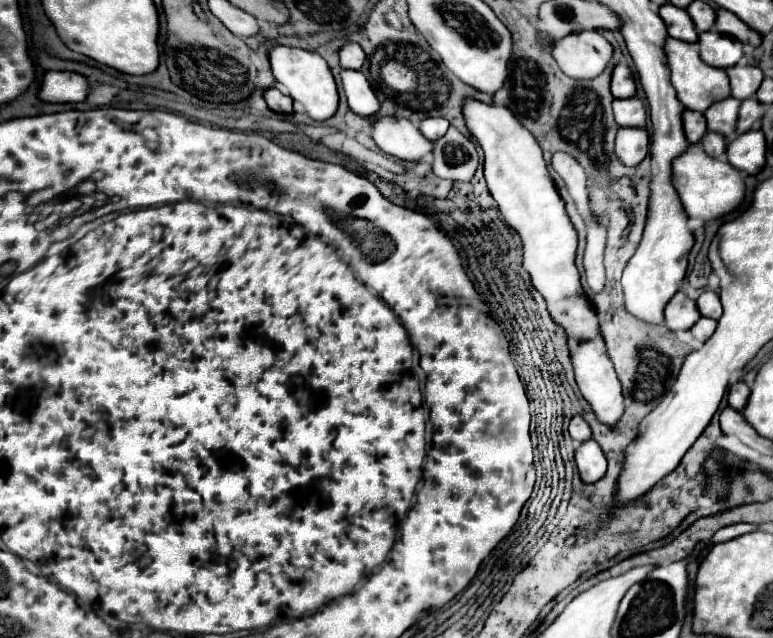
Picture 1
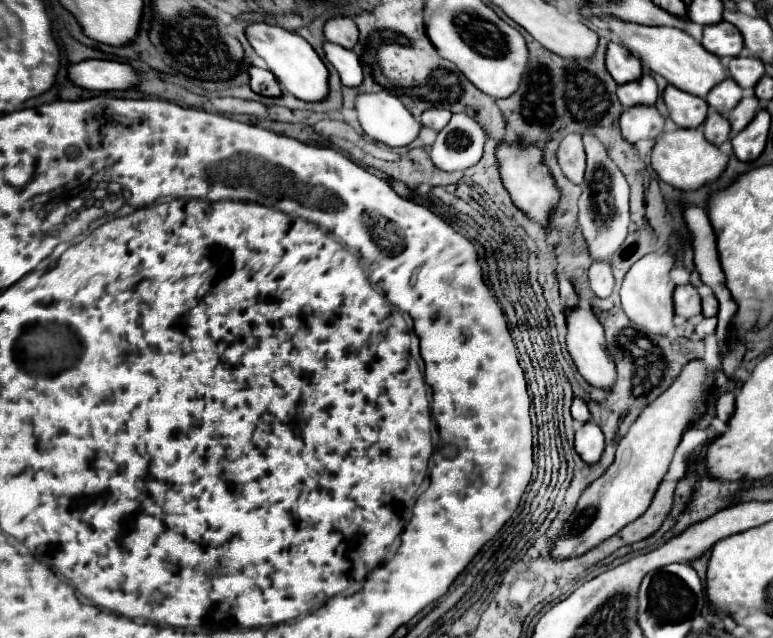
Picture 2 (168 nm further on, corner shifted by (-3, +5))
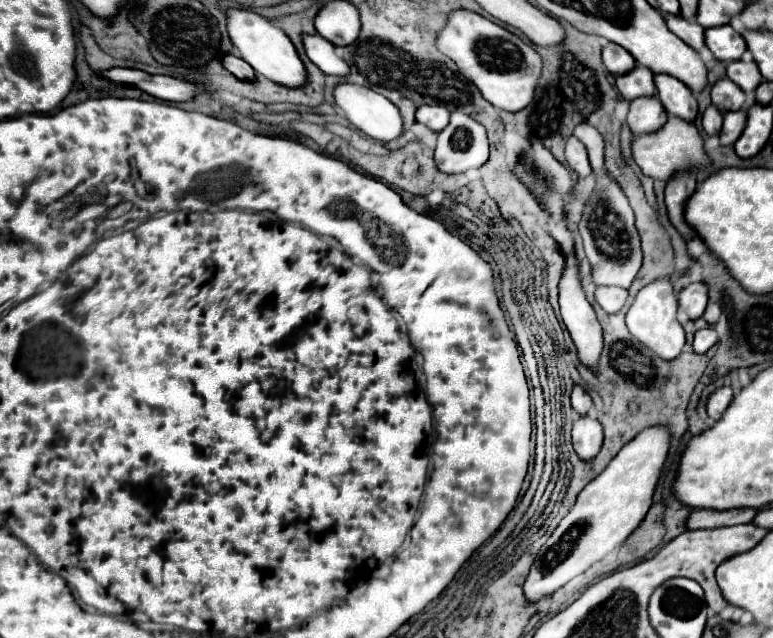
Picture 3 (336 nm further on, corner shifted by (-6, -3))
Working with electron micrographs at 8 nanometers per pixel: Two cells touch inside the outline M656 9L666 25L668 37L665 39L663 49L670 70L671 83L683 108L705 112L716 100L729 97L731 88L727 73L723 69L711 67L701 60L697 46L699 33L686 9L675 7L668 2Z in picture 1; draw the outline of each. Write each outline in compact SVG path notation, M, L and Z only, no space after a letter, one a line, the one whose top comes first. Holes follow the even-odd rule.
M668 2L656 7L656 9L663 22L665 22L668 36L686 43L697 44L699 33L686 9L675 7Z
M668 36L663 49L670 70L671 83L676 91L677 99L683 104L684 109L705 112L716 100L730 96L731 88L727 73L723 69L705 64L701 60L697 44L686 43Z

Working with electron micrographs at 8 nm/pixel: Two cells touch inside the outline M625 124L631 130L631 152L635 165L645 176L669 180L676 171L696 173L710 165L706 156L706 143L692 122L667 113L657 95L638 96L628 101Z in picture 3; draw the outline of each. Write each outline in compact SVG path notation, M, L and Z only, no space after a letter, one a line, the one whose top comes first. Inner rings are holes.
M657 95L638 96L627 104L629 108L625 124L631 133L651 133L661 128L668 120L669 113Z
M673 114L661 128L651 133L632 133L631 152L635 165L645 176L669 180L676 171L692 171L696 173L710 165L706 156L706 143L692 122L681 119Z

